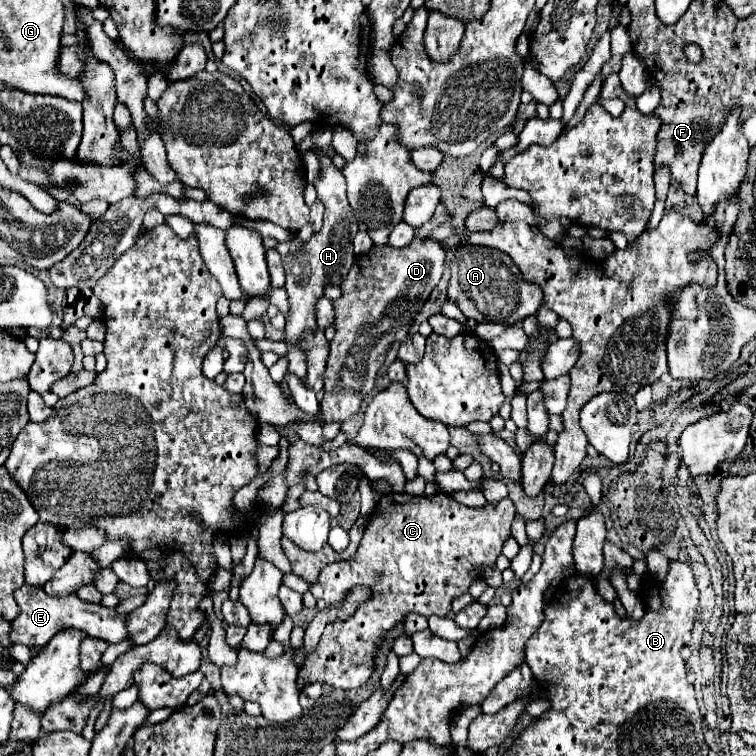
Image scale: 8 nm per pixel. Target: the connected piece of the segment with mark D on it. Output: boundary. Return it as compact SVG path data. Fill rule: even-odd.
M418 238L412 240L412 244L402 250L384 246L384 248L372 248L364 256L356 256L356 264L352 264L348 276L344 278L344 284L340 286L342 296L334 300L336 336L330 342L330 356L324 372L324 398L320 402L322 416L326 418L326 422L344 422L358 412L362 398L374 388L376 374L384 364L390 344L404 340L408 336L408 330L418 310L424 306L430 292L442 278L444 258L446 258L446 250L440 242L418 240Z

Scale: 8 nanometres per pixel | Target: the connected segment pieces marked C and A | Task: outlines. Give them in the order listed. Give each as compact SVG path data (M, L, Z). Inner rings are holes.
M388 494L384 496L376 512L370 516L370 522L364 530L356 554L344 562L332 562L322 568L316 583L324 588L326 604L334 604L346 598L352 586L372 586L372 600L362 604L356 614L340 624L326 626L316 650L304 660L300 668L302 684L326 682L334 688L360 688L372 674L372 658L376 646L380 646L384 632L400 624L406 612L418 612L422 616L440 616L444 618L452 610L452 600L466 594L470 584L480 576L484 568L494 568L496 558L502 552L502 544L510 538L510 524L516 514L516 508L510 498L500 500L498 504L486 502L482 508L470 508L456 502L450 494L426 496L408 496L408 494Z
M466 244L458 246L452 260L448 298L464 312L466 318L474 318L476 322L496 322L502 326L510 326L538 312L542 304L542 290L538 284L526 282L520 276L520 270L504 252Z

